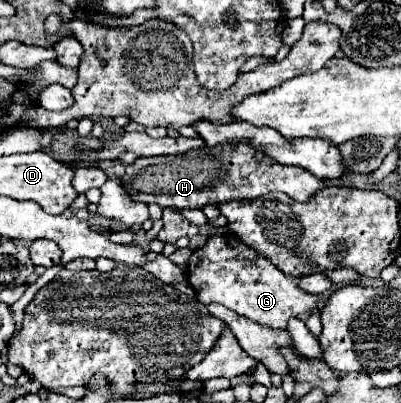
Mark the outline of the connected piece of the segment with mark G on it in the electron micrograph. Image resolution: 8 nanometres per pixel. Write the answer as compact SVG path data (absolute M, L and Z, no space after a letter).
M232 232L210 236L208 242L194 250L188 260L188 282L196 290L198 302L204 306L216 302L240 316L262 326L272 326L274 330L286 330L290 318L300 314L310 314L320 306L320 296L310 294L298 286L298 278L280 272L266 256L246 246Z

